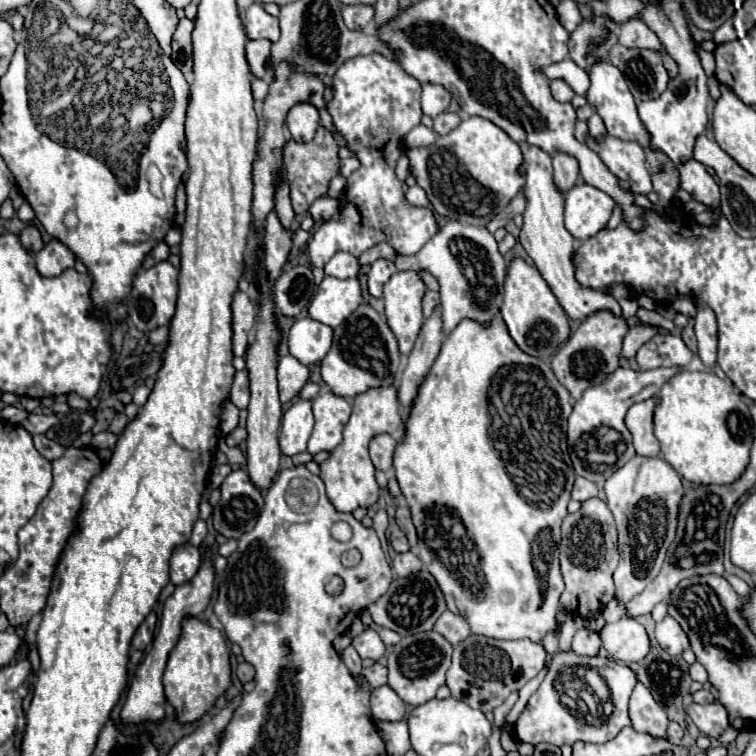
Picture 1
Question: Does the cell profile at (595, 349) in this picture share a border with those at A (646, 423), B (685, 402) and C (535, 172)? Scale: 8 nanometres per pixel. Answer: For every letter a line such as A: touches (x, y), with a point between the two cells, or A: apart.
A: apart
B: apart
C: touches (605, 309)

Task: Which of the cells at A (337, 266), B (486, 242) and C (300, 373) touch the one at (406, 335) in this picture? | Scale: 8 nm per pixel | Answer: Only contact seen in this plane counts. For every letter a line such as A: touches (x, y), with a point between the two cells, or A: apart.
A: apart
B: touches (407, 270)
C: apart

